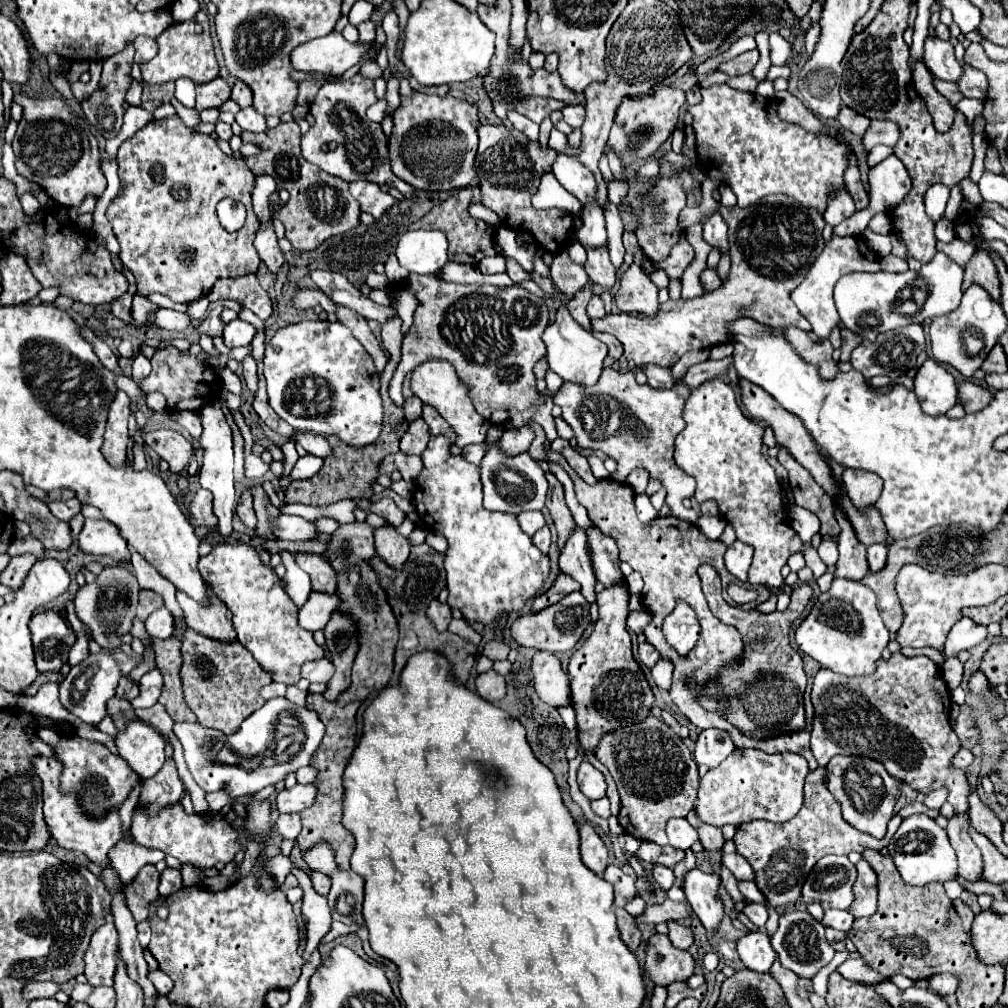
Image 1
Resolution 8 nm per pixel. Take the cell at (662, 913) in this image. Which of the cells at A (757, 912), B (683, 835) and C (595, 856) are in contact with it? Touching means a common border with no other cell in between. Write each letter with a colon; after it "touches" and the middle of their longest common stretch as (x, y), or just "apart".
A: apart
B: apart
C: apart

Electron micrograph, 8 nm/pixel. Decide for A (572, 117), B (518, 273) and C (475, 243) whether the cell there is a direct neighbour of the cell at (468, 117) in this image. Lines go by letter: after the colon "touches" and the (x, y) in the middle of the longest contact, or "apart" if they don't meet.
A: apart
B: apart
C: touches (461, 188)

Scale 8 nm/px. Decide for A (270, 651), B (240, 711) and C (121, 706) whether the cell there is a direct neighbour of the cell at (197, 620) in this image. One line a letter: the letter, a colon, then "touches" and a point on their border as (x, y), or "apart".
A: touches (228, 609)
B: touches (214, 639)
C: apart

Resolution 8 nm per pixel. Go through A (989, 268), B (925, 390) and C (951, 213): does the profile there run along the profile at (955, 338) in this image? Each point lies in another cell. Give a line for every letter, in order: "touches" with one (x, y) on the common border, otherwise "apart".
A: touches (985, 290)
B: touches (938, 362)
C: apart

